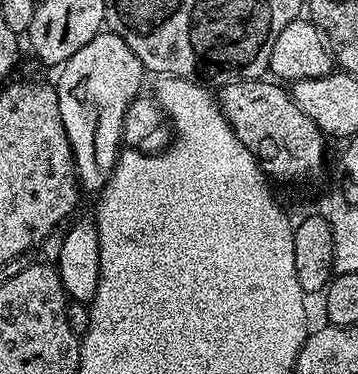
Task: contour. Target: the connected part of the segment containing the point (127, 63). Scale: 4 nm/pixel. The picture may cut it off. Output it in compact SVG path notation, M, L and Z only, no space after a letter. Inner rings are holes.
M101 32L90 40L70 60L59 67L60 74L54 79L56 95L58 96L58 112L62 112L62 124L66 128L66 136L70 140L72 159L76 161L76 176L79 185L85 191L99 192L108 183L112 170L116 167L116 161L120 159L123 139L123 118L133 100L142 94L140 85L144 82L146 71L144 65L130 52L130 44L111 32Z

